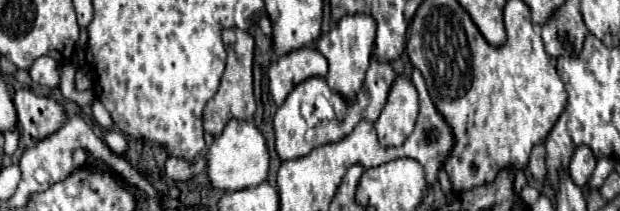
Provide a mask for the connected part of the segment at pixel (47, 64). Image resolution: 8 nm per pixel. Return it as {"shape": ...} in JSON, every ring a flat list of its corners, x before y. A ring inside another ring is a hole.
{"shape":[[42,55,42,57,38,57,38,59,32,63,32,67,30,67,30,77,32,77,32,81,38,83,38,85,44,85,44,87,54,89,54,87,60,85,60,67,58,67,58,63,56,63,52,57]]}

